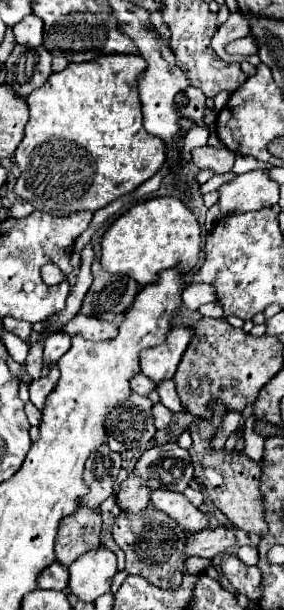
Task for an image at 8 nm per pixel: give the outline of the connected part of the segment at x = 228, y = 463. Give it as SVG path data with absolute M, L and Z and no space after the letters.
M211 403L213 409L213 419L201 419L201 423L191 425L189 433L193 437L193 445L189 449L191 455L191 463L193 463L193 471L195 477L201 479L209 499L213 501L213 505L223 511L229 521L245 531L245 533L257 533L257 535L267 535L267 523L263 519L263 495L261 495L261 467L259 463L251 461L245 453L227 453L225 449L221 451L213 451L209 441L215 433L215 429L219 427L223 415L227 413L227 409L223 409L223 405L219 403Z

